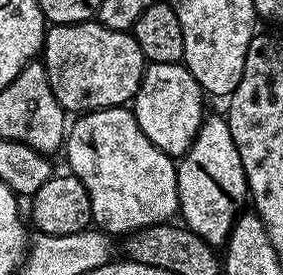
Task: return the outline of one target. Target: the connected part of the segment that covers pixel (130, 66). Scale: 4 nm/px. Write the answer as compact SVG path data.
M59 23L45 33L43 62L51 89L66 113L123 107L137 94L147 66L139 41L129 31L116 31L103 24Z

